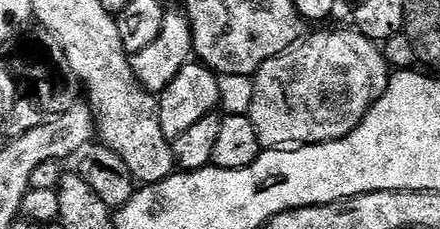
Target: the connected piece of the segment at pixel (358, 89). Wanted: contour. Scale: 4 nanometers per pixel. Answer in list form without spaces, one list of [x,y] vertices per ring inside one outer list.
[[[347,29],[348,31],[320,31],[317,35],[309,34],[307,38],[296,44],[290,51],[285,51],[283,55],[276,59],[266,61],[260,66],[259,71],[254,76],[254,101],[250,105],[248,115],[252,120],[254,129],[258,133],[258,141],[264,149],[288,149],[293,145],[307,145],[310,143],[329,143],[335,139],[341,139],[351,133],[359,123],[364,120],[366,113],[382,97],[382,93],[388,88],[388,77],[390,68],[384,60],[384,52],[371,39],[367,39],[361,31]]]

